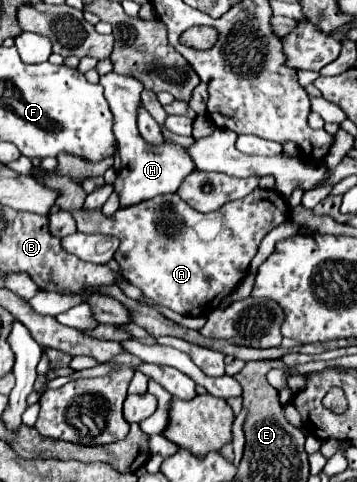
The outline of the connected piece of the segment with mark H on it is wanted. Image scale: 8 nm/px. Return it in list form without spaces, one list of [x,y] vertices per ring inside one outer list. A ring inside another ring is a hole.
[[[107,73],[101,77],[99,83],[105,89],[105,99],[111,107],[113,121],[115,121],[113,133],[121,155],[121,171],[113,187],[115,191],[121,193],[121,207],[141,203],[155,195],[175,193],[177,187],[185,181],[185,175],[195,171],[195,163],[193,159],[189,159],[189,153],[181,145],[175,145],[171,141],[163,141],[161,145],[151,145],[145,143],[145,139],[141,139],[137,128],[137,108],[141,102],[143,85],[137,79],[119,73]]]

